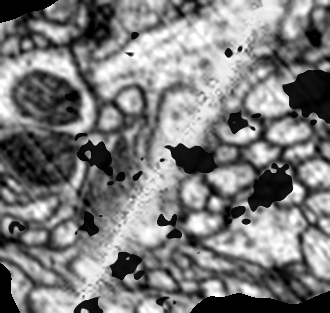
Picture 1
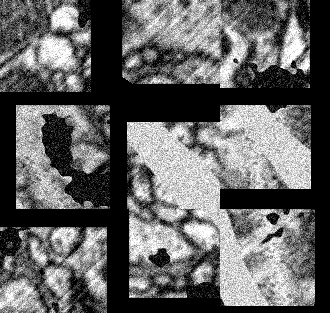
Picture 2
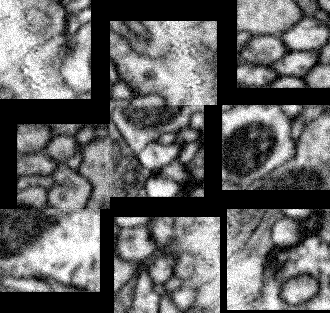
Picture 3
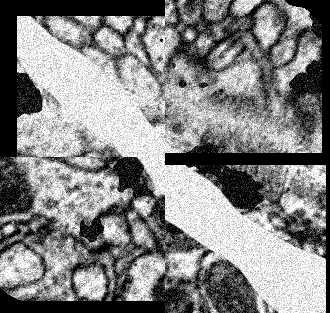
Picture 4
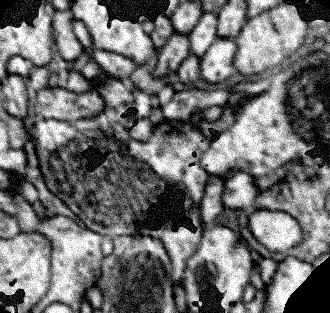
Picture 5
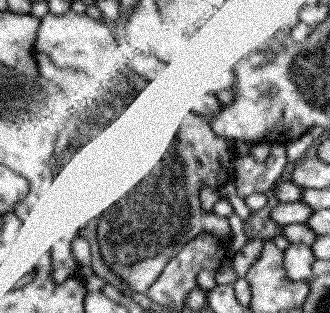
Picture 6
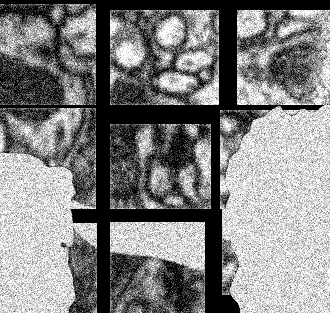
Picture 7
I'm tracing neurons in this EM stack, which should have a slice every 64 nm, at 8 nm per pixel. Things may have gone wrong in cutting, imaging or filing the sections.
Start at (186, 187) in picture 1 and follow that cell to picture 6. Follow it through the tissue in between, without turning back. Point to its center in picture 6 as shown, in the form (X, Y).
(209, 197)

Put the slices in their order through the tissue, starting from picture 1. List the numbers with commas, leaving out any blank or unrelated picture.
1, 2, 3, 4, 5, 6, 7

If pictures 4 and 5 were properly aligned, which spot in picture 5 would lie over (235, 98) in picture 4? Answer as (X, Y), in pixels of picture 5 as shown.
(70, 150)

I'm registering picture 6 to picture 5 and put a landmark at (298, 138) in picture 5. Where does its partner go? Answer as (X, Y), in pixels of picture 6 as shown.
(292, 68)

